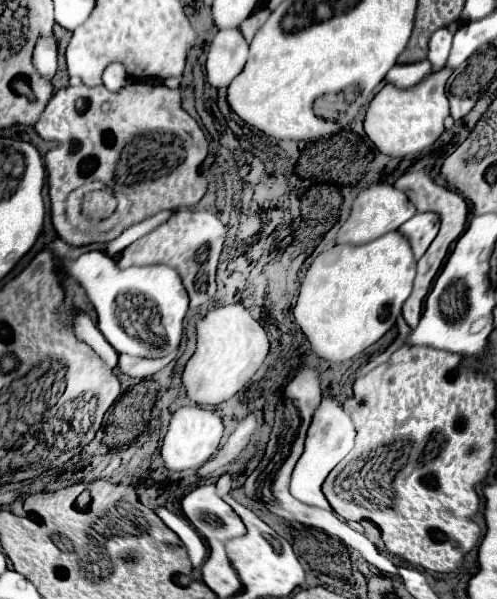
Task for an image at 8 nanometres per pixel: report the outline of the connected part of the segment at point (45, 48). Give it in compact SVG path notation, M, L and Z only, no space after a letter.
M55 40L47 42L37 42L35 54L33 54L33 64L41 72L43 78L53 78L55 68L57 68L57 46Z

